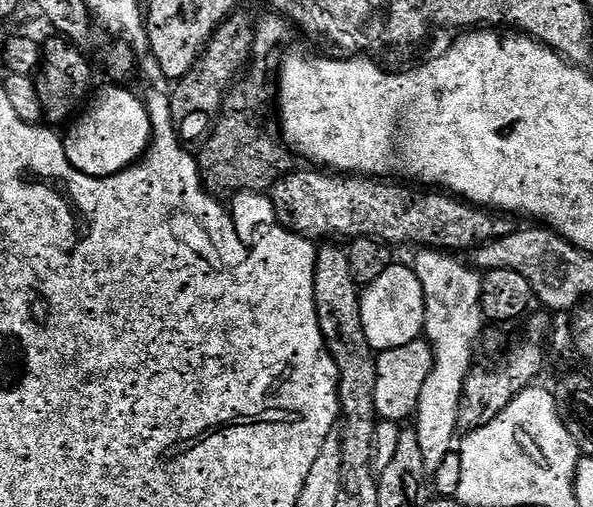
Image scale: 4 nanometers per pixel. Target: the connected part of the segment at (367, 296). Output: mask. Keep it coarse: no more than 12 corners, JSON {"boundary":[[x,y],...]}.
{"boundary":[[393,262],[360,295],[372,350],[418,341],[424,288]]}

